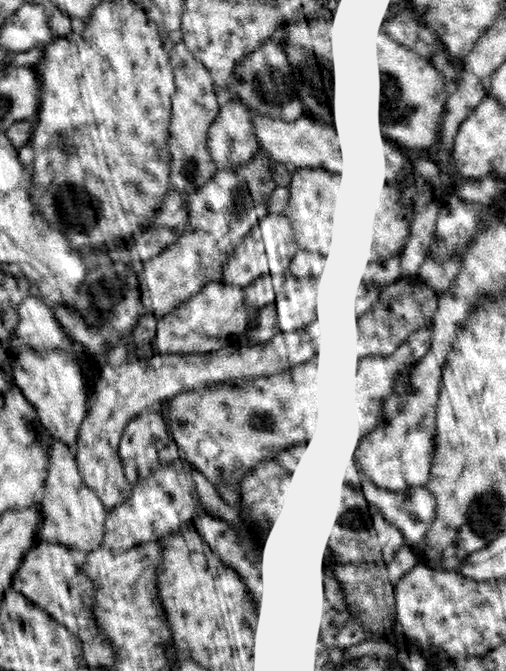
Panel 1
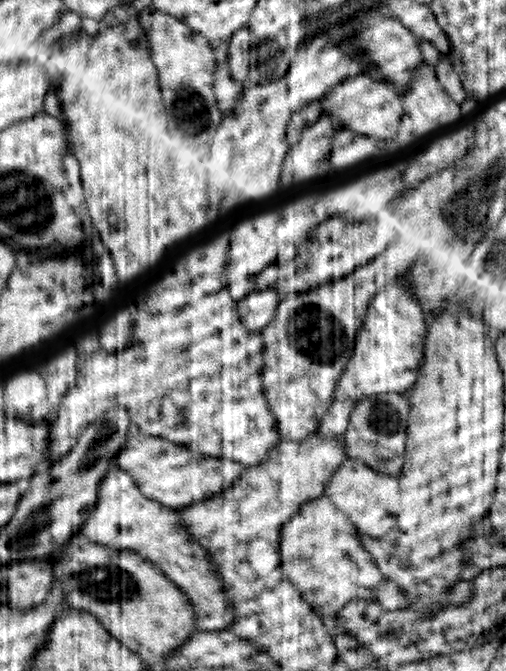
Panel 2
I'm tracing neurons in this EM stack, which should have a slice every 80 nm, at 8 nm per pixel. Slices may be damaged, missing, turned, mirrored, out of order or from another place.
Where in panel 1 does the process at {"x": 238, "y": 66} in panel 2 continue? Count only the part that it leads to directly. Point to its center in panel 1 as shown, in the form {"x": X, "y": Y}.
{"x": 231, "y": 140}

